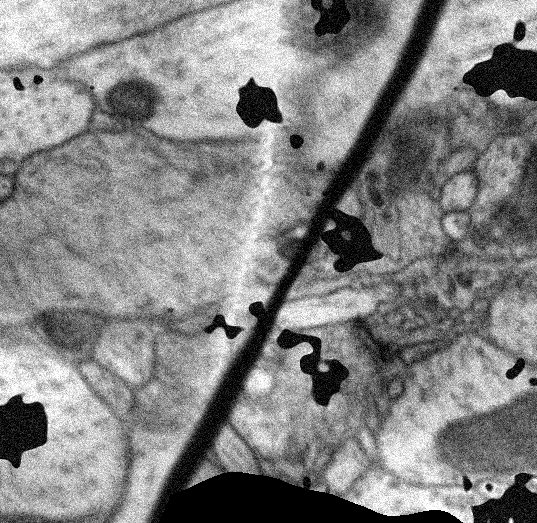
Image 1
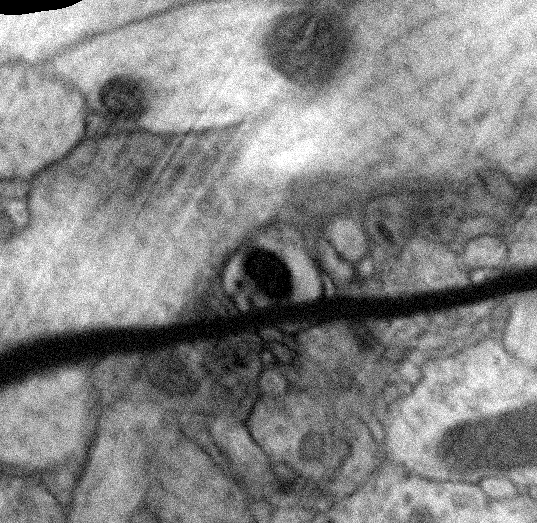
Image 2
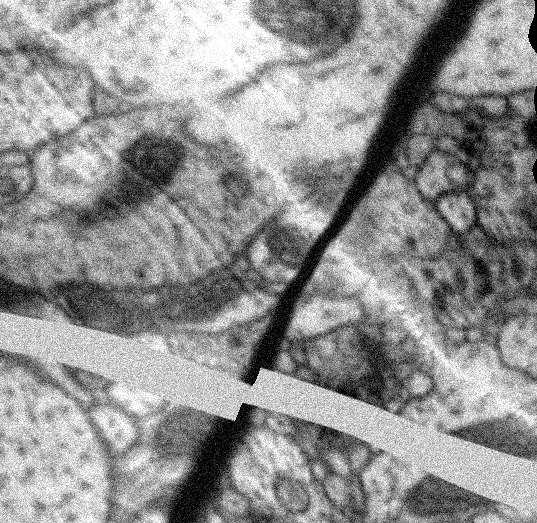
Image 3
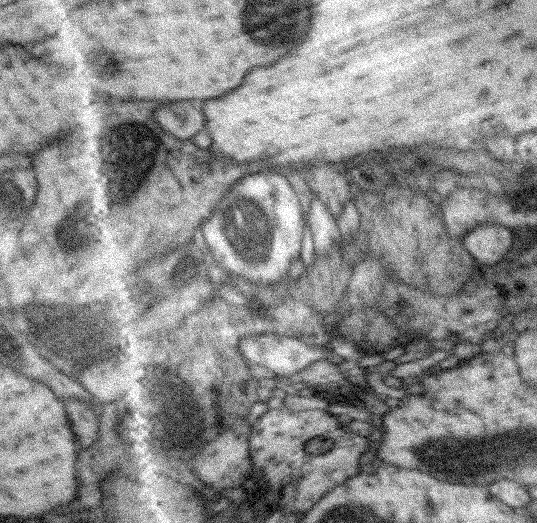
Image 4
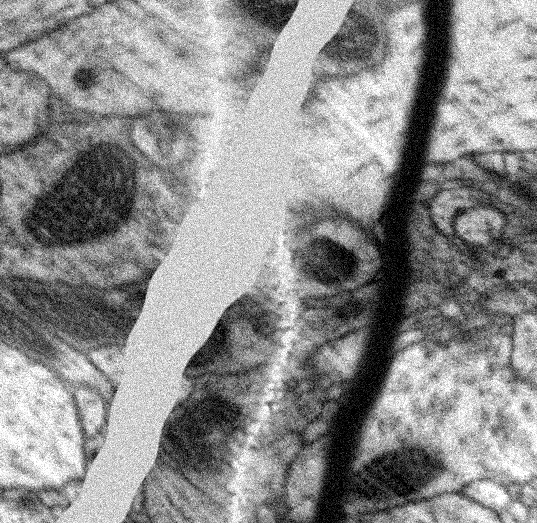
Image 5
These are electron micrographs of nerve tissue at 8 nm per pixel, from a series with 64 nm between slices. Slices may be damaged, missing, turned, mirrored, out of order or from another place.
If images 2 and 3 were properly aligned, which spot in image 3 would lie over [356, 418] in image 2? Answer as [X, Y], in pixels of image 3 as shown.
[335, 474]

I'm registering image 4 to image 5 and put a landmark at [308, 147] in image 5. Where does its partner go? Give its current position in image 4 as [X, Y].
[236, 120]

